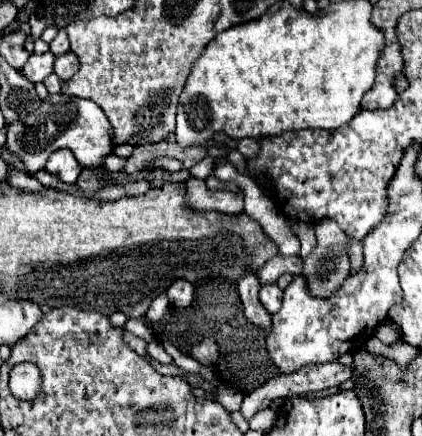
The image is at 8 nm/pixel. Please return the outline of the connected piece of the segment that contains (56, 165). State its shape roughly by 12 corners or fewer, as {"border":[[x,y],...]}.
{"border":[[57,150],[45,170],[65,184],[75,184],[81,164],[71,150]]}

